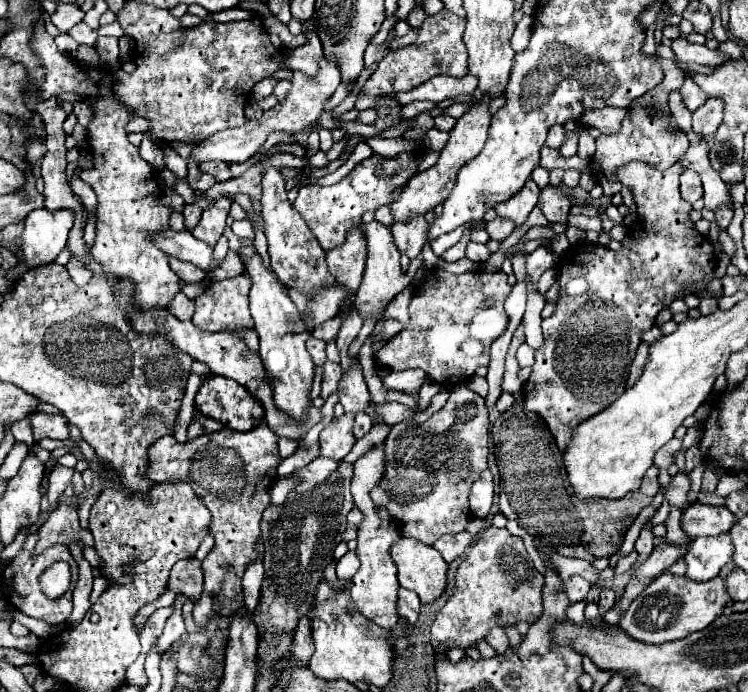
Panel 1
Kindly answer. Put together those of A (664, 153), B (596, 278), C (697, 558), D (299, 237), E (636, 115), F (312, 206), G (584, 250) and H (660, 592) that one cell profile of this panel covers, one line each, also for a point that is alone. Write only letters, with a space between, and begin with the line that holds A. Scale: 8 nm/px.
A E
B G
C
D
F
H

